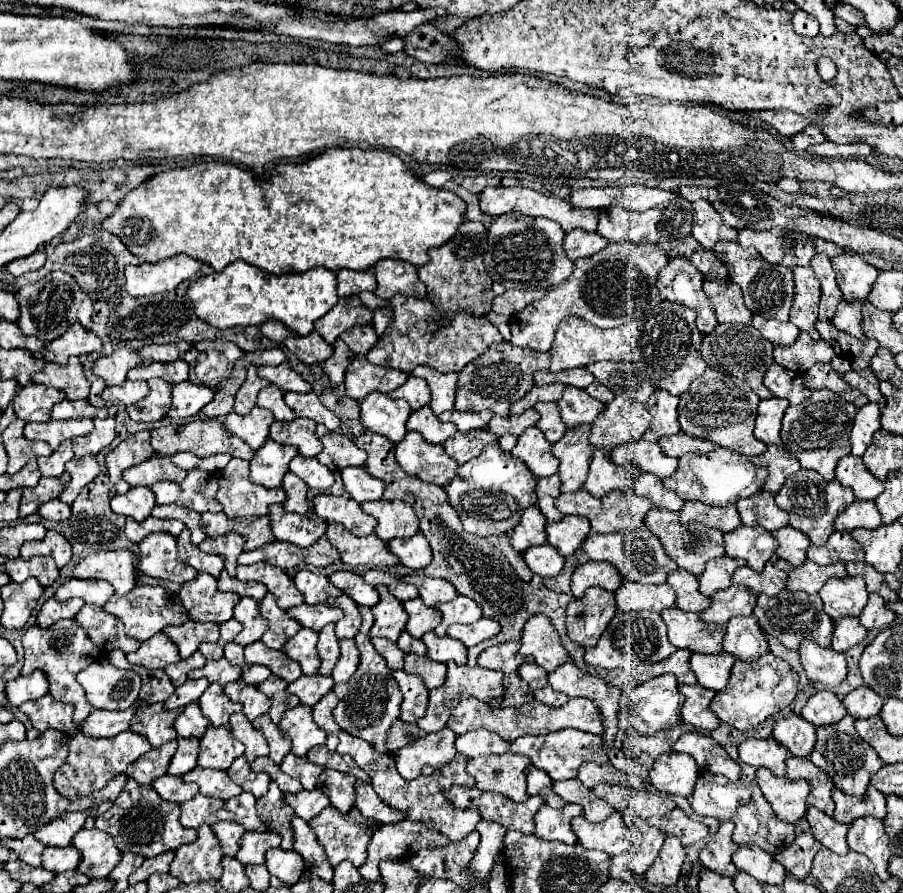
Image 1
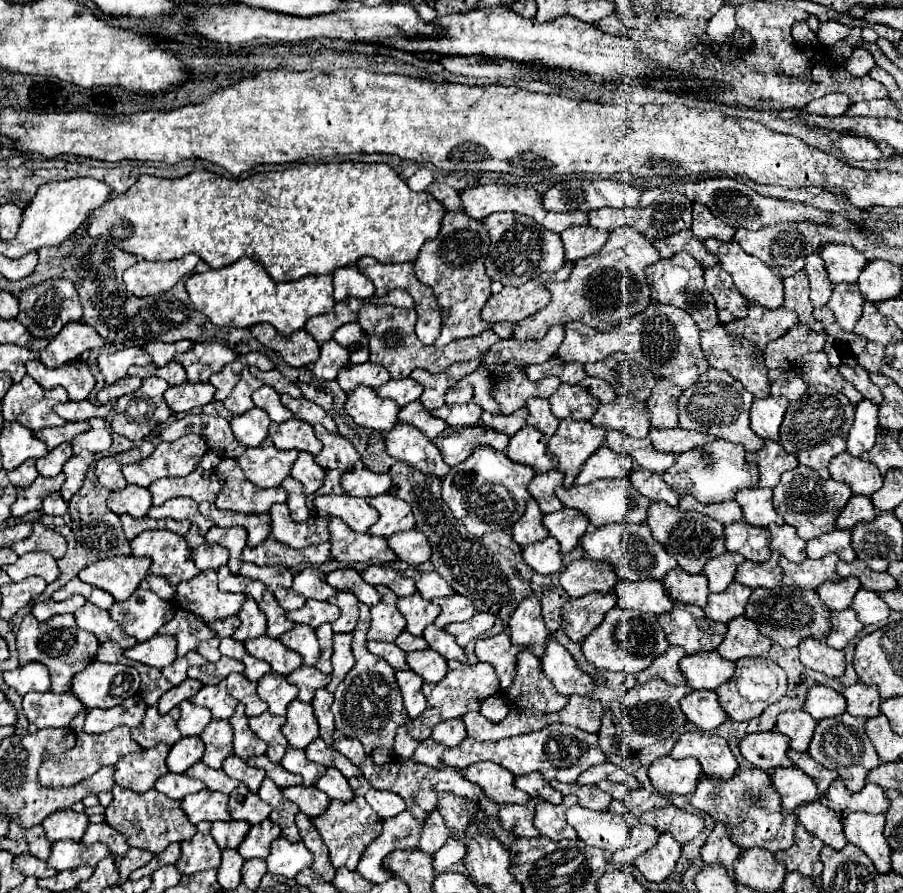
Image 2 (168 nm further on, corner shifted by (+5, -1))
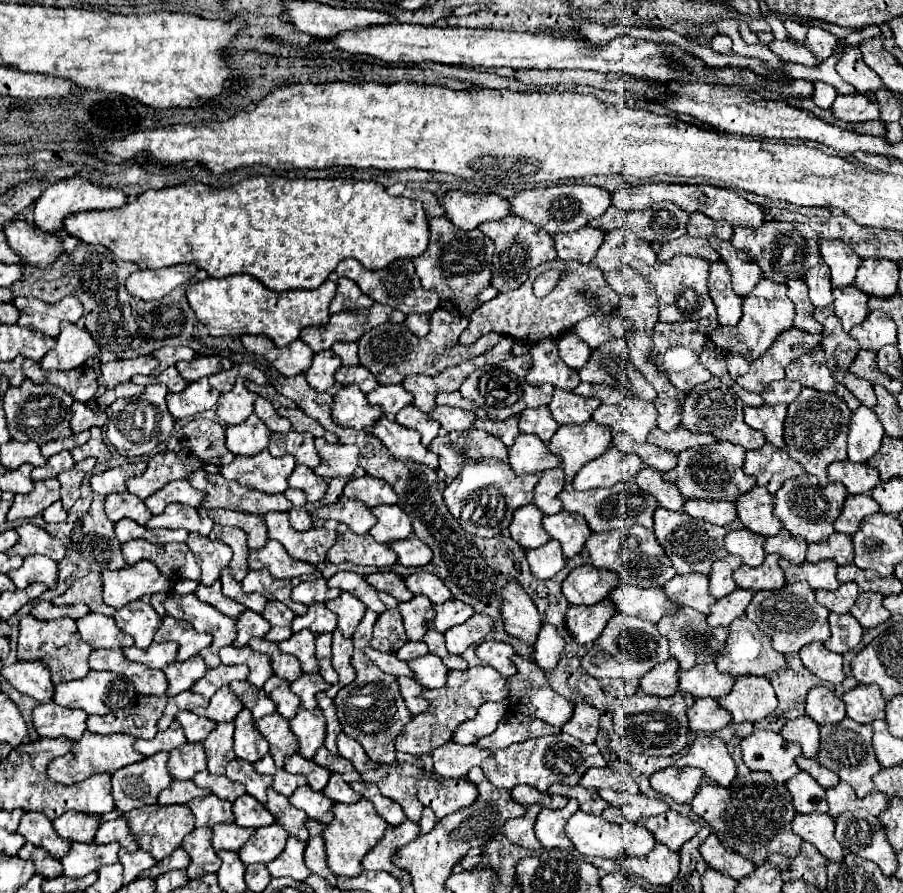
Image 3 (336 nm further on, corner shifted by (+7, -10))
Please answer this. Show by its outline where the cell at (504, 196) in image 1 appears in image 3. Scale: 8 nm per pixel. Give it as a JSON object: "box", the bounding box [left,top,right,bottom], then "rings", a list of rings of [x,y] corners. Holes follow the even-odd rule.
{"box":[440,190,510,230],"rings":[[[450,190],[440,198],[440,206],[446,218],[462,230],[474,230],[488,220],[502,220],[510,214],[506,198],[498,194],[470,194],[462,190]]]}

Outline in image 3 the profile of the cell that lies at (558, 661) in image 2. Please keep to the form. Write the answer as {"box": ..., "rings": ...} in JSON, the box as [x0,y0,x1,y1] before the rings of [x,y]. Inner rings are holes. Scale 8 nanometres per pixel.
{"box":[534,624,564,670],"rings":[[[542,624],[538,638],[534,642],[536,664],[544,670],[552,670],[558,664],[562,650],[564,650],[564,640],[556,632],[556,628],[552,624]]]}

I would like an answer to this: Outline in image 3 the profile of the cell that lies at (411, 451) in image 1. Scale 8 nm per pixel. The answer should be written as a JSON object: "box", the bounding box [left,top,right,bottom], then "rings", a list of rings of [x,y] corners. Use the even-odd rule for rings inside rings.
{"box":[372,416,438,468],"rings":[[[382,416],[374,422],[372,434],[392,452],[396,460],[414,460],[428,464],[430,468],[438,468],[438,456],[422,446],[418,432],[400,426],[396,420]]]}

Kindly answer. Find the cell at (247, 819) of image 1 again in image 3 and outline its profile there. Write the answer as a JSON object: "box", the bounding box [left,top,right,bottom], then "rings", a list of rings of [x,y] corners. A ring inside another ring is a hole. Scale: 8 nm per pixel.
{"box":[234,794,276,828],"rings":[[[242,794],[234,800],[234,822],[246,828],[262,828],[276,822],[276,818],[254,796]]]}

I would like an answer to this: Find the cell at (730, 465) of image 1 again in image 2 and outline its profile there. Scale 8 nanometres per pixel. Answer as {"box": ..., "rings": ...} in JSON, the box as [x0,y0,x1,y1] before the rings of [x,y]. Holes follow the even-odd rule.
{"box":[662,439,758,503],"rings":[[[716,439],[704,447],[676,455],[674,465],[662,473],[662,479],[680,495],[694,495],[700,503],[722,503],[734,499],[740,489],[758,487],[758,469],[744,459],[744,447]]]}

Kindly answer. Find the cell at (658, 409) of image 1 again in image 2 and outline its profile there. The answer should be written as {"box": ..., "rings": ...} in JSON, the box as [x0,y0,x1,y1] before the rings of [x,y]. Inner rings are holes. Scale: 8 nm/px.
{"box":[646,381,682,429],"rings":[[[658,381],[648,397],[646,405],[652,413],[650,425],[656,429],[674,429],[678,427],[678,397],[682,389],[672,387],[666,381]]]}

